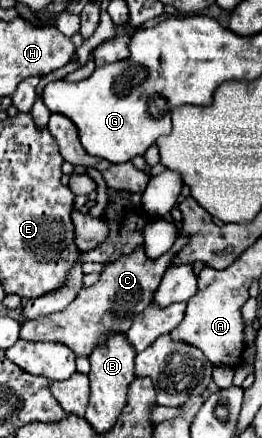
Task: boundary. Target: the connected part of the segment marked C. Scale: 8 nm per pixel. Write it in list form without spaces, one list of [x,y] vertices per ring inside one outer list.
[[[177,236],[173,248],[155,260],[145,254],[143,246],[137,246],[131,254],[125,254],[123,258],[107,264],[103,268],[99,280],[93,286],[83,288],[79,292],[79,296],[65,310],[51,314],[49,318],[25,322],[21,326],[21,338],[35,340],[35,342],[37,340],[61,342],[61,344],[69,346],[75,352],[75,356],[89,356],[105,332],[127,332],[129,330],[133,318],[137,314],[141,314],[141,310],[145,310],[145,306],[149,306],[153,302],[155,290],[161,284],[165,270],[171,266],[177,252],[187,244],[189,244],[187,236],[185,238]]]

